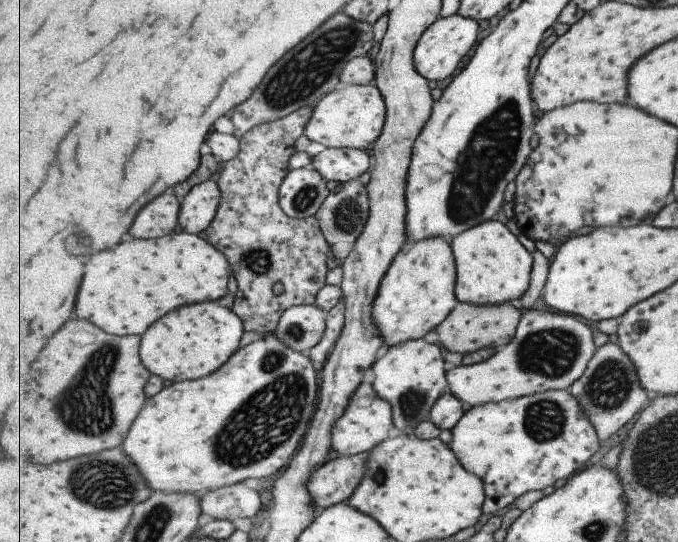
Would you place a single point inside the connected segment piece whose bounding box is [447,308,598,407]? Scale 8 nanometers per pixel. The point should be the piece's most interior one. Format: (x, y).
(551, 351)

